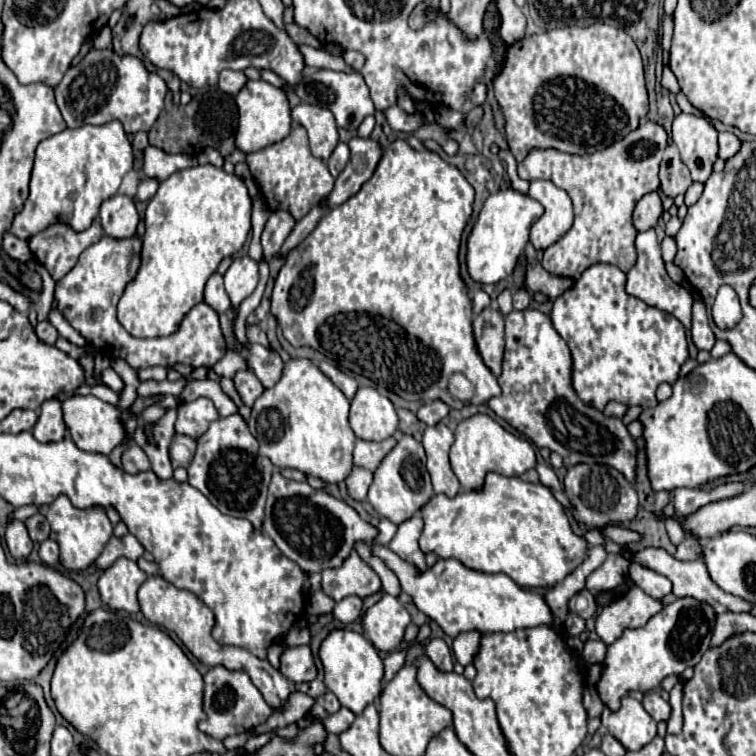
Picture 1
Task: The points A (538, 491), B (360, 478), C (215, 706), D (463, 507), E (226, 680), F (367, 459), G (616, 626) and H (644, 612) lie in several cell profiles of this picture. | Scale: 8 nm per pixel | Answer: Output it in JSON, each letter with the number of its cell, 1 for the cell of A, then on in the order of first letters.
{"A":1,"B":2,"C":3,"D":1,"E":3,"F":4,"G":5,"H":5}

